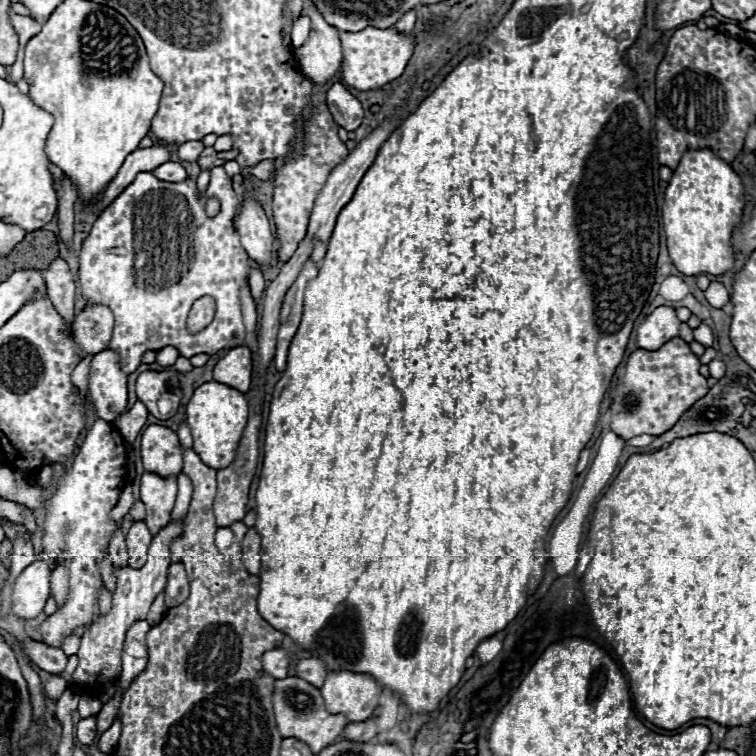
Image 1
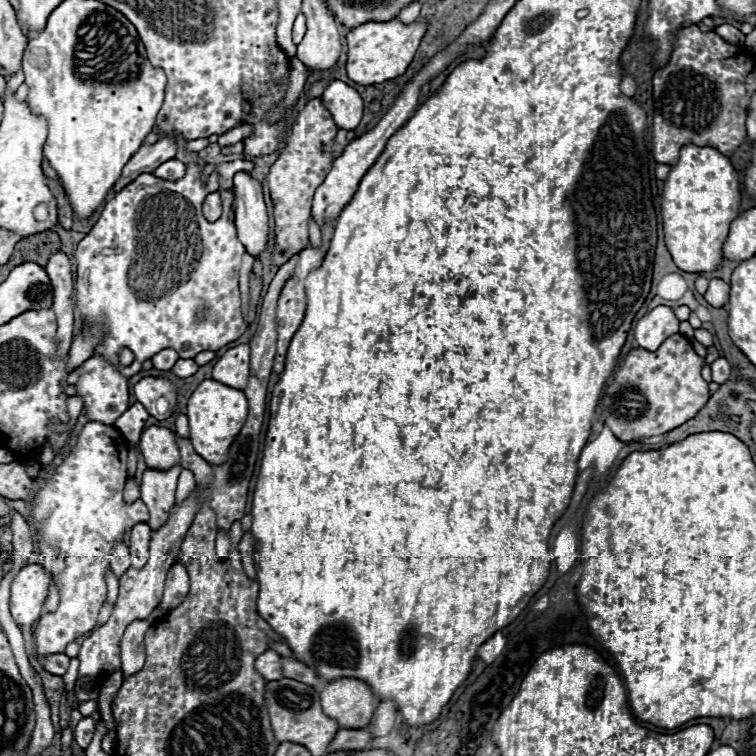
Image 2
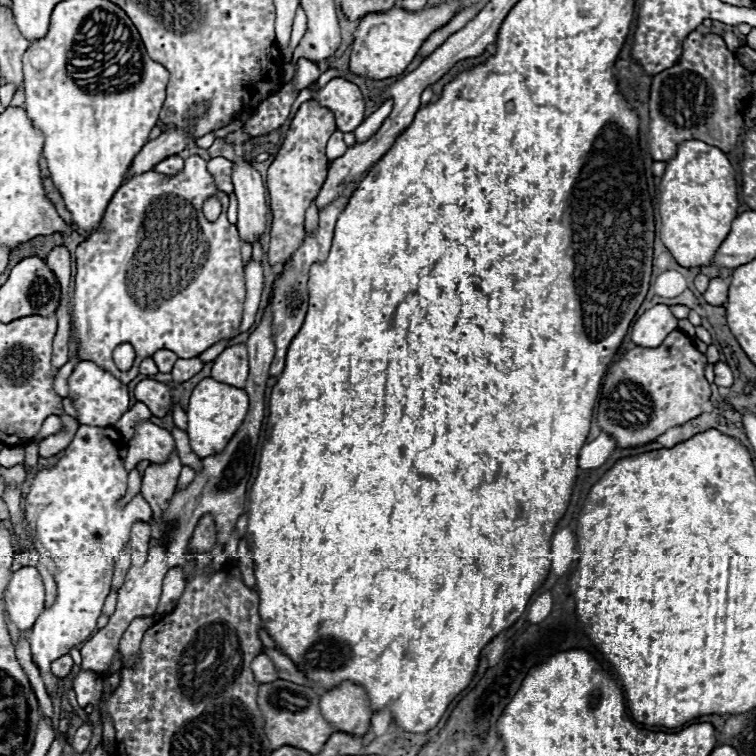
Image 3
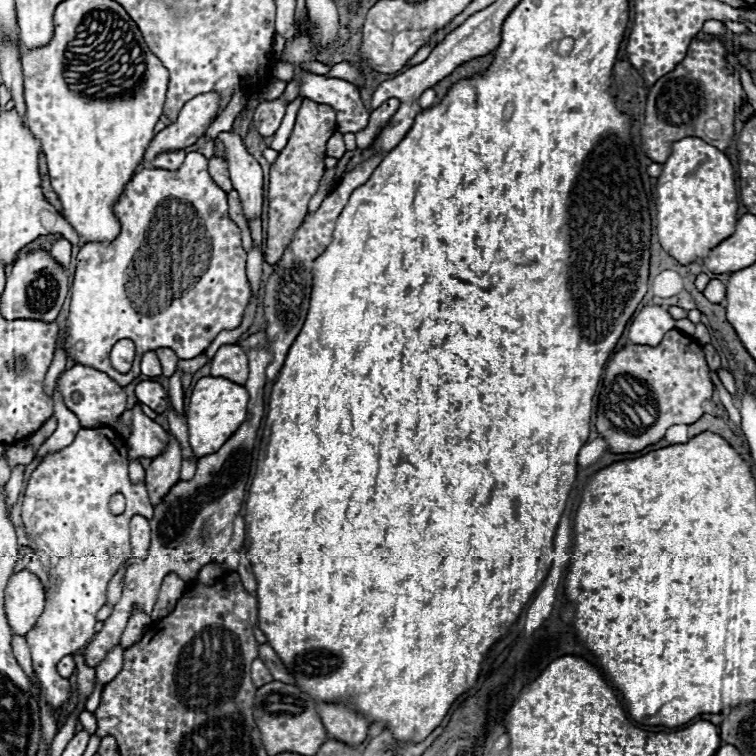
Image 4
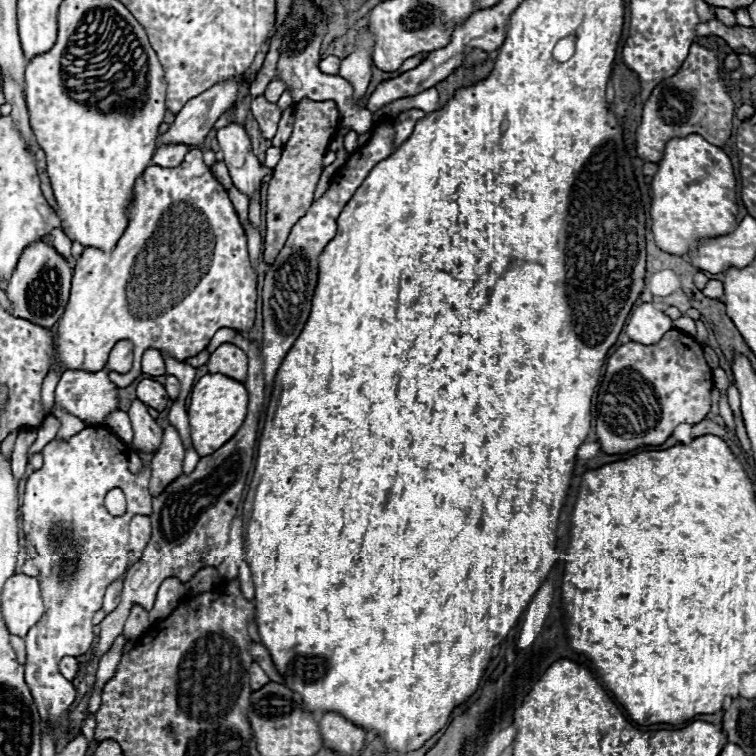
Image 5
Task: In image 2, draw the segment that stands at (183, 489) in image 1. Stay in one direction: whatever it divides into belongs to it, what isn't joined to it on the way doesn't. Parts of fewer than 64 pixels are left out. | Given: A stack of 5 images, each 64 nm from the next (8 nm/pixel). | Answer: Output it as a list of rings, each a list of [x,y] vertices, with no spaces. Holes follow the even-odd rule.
[[[182,470],[180,474],[180,480],[178,480],[178,490],[176,490],[176,500],[182,502],[190,492],[192,488],[196,486],[196,480],[194,480],[194,474],[190,470]]]

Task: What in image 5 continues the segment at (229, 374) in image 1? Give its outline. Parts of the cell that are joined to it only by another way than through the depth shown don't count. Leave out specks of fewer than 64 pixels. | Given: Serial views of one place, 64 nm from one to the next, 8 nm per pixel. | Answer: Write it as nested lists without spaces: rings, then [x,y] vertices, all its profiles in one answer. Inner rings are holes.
[[[222,344],[218,346],[208,360],[208,370],[210,374],[226,374],[238,382],[246,380],[246,368],[248,368],[248,358],[244,354],[244,350],[240,350],[234,344]]]

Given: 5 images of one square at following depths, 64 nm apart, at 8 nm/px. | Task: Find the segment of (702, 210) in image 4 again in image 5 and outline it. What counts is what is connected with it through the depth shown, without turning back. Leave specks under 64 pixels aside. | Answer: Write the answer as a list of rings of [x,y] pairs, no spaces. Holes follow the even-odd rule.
[[[700,134],[668,140],[651,188],[650,228],[656,244],[668,254],[686,256],[700,238],[728,234],[736,228],[738,202],[732,162],[722,148],[706,142]]]

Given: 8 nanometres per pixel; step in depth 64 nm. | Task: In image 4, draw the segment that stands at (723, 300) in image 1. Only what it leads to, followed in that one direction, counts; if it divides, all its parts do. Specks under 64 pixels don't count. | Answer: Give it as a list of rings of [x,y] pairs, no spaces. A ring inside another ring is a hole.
[[[710,280],[708,286],[706,286],[706,290],[704,290],[704,296],[706,296],[710,302],[720,304],[720,302],[724,302],[724,298],[726,298],[726,286],[724,286],[720,280]]]

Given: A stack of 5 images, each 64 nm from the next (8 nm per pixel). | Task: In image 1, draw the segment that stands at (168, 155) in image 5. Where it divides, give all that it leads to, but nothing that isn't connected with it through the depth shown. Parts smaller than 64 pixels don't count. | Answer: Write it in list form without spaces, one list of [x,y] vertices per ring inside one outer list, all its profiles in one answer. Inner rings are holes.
[[[164,162],[162,166],[158,166],[156,170],[152,170],[152,174],[160,180],[166,182],[182,182],[186,180],[186,170],[180,162]]]

